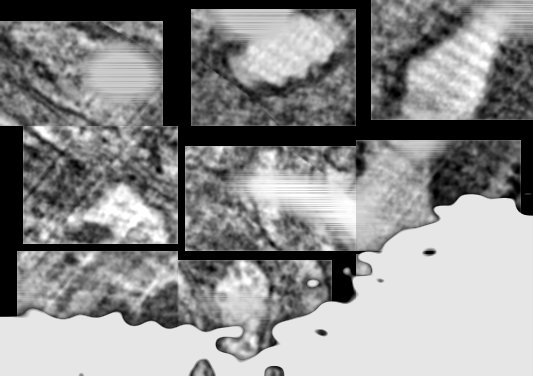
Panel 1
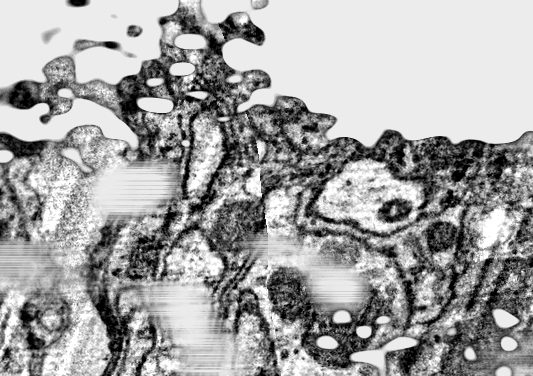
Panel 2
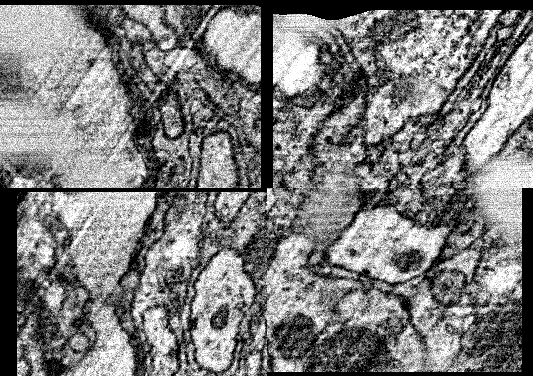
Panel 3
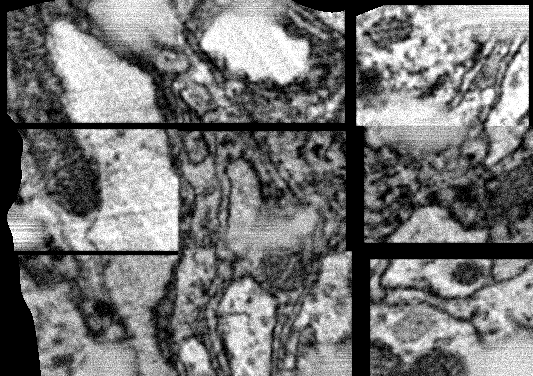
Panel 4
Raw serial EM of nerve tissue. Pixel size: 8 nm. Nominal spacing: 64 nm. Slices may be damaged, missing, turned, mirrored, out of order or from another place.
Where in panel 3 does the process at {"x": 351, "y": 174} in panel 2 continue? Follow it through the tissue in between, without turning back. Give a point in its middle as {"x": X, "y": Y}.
{"x": 383, "y": 243}

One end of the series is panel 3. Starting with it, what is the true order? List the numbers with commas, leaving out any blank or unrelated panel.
3, 2, 4, 1

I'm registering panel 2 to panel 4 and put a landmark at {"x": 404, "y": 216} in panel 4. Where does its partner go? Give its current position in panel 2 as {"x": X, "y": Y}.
{"x": 332, "y": 166}

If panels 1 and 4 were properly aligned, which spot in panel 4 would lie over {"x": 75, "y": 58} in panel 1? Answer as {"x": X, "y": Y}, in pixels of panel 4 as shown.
{"x": 407, "y": 70}

